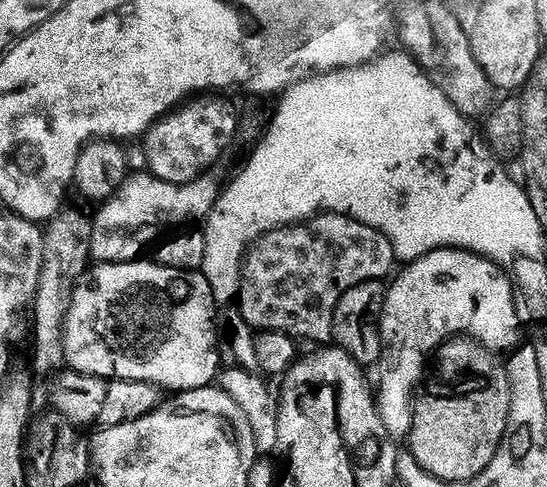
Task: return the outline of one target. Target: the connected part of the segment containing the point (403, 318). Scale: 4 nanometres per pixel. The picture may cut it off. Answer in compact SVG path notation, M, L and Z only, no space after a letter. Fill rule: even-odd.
M435 249L416 261L407 262L395 274L392 283L387 286L380 319L380 338L388 337L388 361L380 358L378 362L378 389L409 389L415 394L418 387L412 381L420 385L426 373L426 369L420 366L420 353L431 358L445 341L454 337L463 335L480 341L497 355L505 355L520 345L522 326L512 281L493 261L479 257L477 253L470 253L467 249Z

